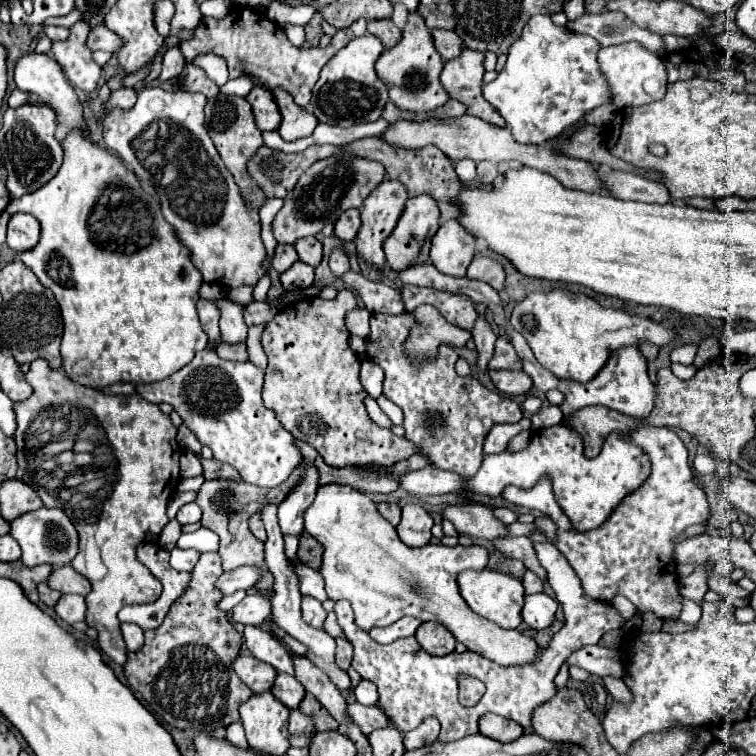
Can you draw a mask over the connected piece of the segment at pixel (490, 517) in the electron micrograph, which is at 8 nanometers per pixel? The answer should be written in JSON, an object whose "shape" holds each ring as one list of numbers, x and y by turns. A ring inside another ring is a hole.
{"shape":[[483,504,475,506,449,506,443,510,443,518,451,520,459,534,467,534,471,538,495,540,507,536,507,526,495,518,493,510]]}

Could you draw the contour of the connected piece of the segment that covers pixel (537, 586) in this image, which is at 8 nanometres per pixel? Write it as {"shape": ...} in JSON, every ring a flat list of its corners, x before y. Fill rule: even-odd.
{"shape":[[527,570,522,578,523,586,527,594,535,594,543,590,543,580,537,578,537,575,530,570]]}

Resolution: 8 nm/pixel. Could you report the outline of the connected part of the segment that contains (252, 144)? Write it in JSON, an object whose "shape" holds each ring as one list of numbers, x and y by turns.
{"shape":[[219,94,219,96,211,98,205,106,205,124,207,124,209,136,215,144,221,160,225,162,227,170,233,174,235,184,241,190,241,198,245,200,245,206,259,210,267,202,267,196,265,196,265,190,261,186,257,186,255,180,251,178,251,174,247,172,247,162,261,148,263,138,261,138,261,130,255,126,249,102,241,96,223,96,223,94]]}

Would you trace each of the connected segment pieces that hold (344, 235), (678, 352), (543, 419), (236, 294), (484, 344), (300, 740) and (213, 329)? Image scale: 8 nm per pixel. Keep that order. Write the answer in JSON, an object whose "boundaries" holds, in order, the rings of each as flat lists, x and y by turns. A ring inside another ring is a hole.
{"boundaries":[[[351,208,351,210,343,212,343,214,339,216,339,220,335,222,335,236,337,236,339,240,351,242,351,240,355,240,359,228,361,228,359,210,357,210,357,208]],[[683,344,673,348,671,352,671,362,681,362,681,364,693,364,697,354,697,344]],[[545,406,531,416,531,422,539,422,541,430,555,426,555,424,561,424,561,420,563,420,563,412,559,406]],[[240,286,240,287,231,289,227,298,229,300,245,305,253,300,252,293,253,293,252,287]],[[479,314,471,334,473,334,473,342,477,346,477,366,479,366,479,370,487,370,487,362,493,356,493,344,497,340,497,334,493,332,485,314]],[[299,708,291,710,289,714,289,732,291,732,291,746,307,746,315,734,313,718,305,716]],[[199,300,197,302,197,312,199,312,199,320,201,320,201,326,207,332,207,336,217,338,219,318,221,318,221,310,217,308,217,304,207,302,207,300]]]}

